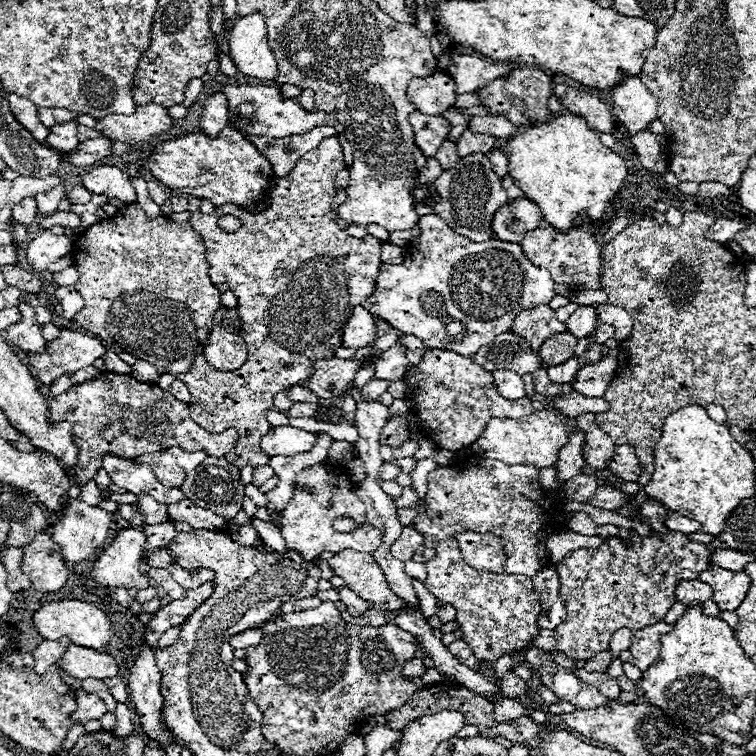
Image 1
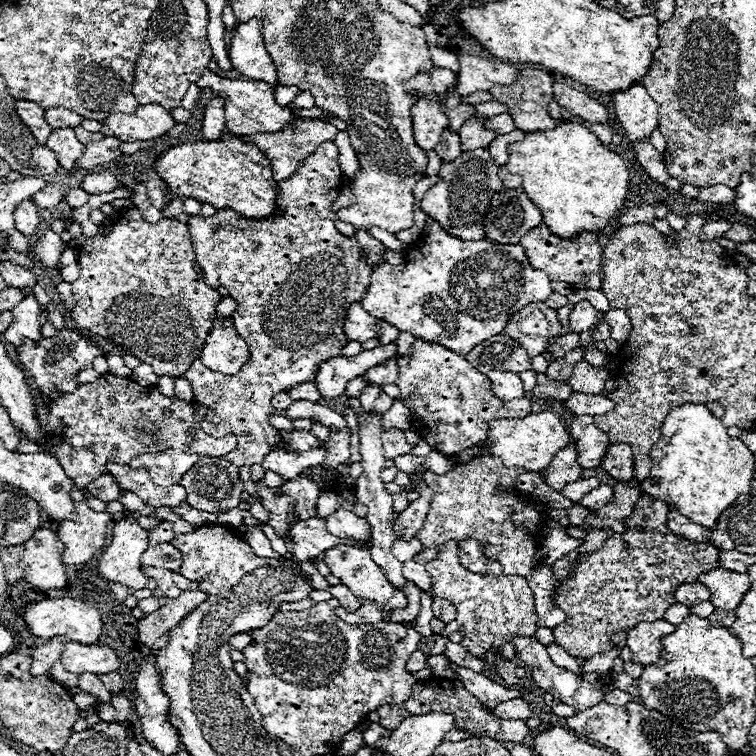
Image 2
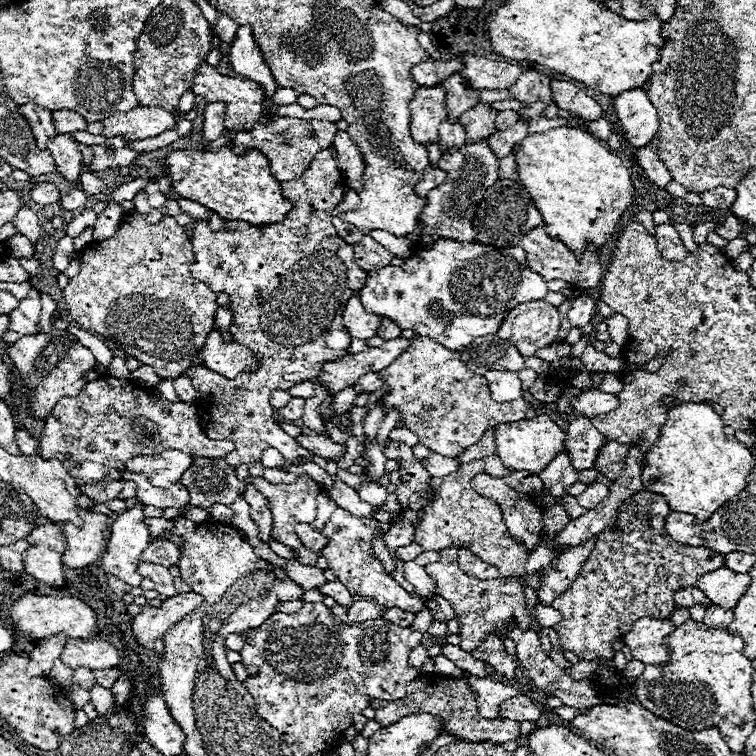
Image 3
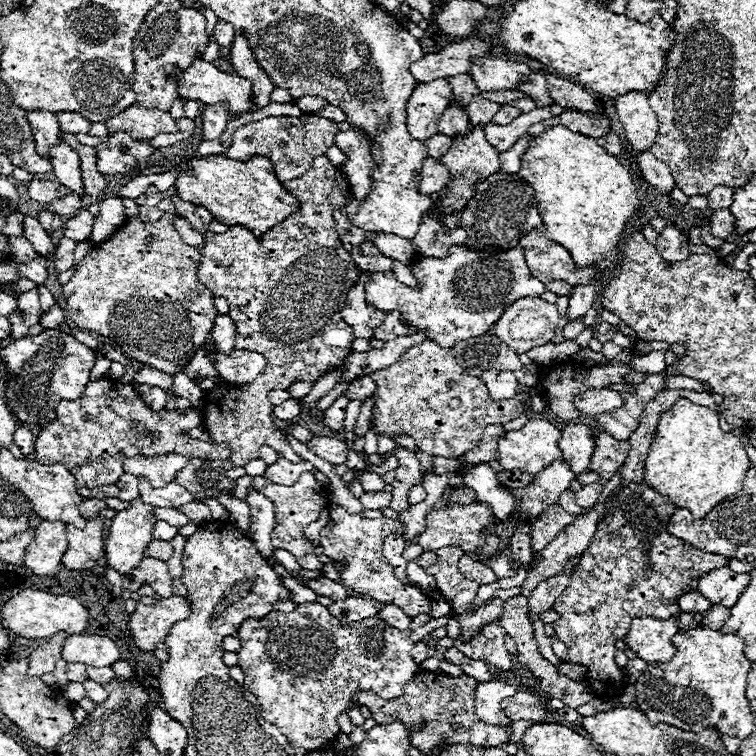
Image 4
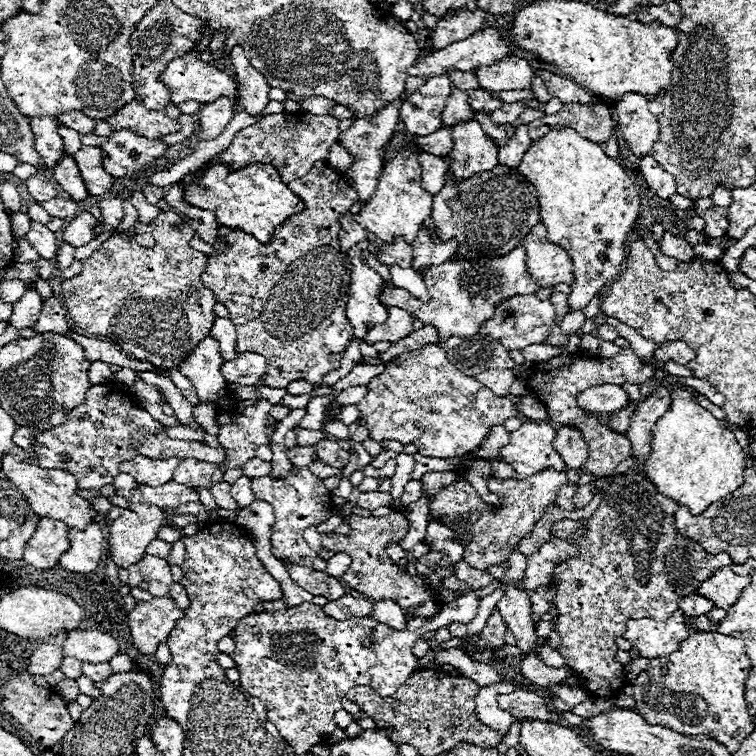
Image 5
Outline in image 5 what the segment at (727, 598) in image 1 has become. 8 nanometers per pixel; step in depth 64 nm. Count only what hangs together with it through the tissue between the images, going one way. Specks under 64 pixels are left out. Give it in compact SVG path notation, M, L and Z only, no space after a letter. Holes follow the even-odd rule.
M724 566L724 568L718 568L700 588L700 596L708 596L708 600L712 600L718 608L730 608L740 592L748 586L750 582L750 576L740 576L736 572L732 572L730 566Z

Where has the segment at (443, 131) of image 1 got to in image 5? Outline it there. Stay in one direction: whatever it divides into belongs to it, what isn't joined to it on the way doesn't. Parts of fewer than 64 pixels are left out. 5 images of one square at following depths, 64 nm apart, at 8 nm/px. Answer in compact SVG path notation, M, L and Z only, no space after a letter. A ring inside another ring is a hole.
M448 72L430 78L398 110L404 126L420 136L432 134L442 126L442 110L450 96L452 80Z

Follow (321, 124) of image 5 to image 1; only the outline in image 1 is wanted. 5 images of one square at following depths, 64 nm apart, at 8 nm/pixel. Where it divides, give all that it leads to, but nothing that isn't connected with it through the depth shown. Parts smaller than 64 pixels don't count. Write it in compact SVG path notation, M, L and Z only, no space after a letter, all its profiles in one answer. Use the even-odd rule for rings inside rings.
M316 126L314 130L308 130L306 134L292 134L284 138L268 138L268 136L244 136L248 142L252 142L262 156L270 160L274 178L288 176L298 160L316 148L324 136L336 136L336 130L332 126Z

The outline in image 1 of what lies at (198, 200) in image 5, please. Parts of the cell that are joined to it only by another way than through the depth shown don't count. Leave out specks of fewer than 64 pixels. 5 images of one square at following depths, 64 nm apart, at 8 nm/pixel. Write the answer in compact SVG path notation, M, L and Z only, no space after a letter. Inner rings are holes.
M226 126L214 140L200 132L162 142L150 156L148 168L156 180L180 194L206 198L214 206L236 204L248 212L260 212L266 208L262 198L268 198L274 184L270 162L254 144L230 126Z

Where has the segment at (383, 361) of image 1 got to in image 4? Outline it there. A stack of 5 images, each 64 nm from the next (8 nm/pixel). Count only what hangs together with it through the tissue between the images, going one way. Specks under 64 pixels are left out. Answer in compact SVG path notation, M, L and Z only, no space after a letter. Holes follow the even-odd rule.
M366 376L358 382L352 382L348 386L348 390L344 392L344 396L348 396L350 400L366 400L374 390L376 390L376 384L374 384L372 376Z

